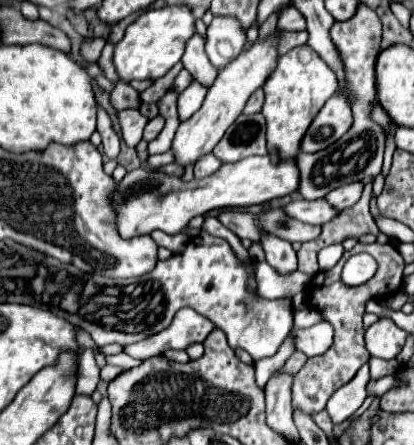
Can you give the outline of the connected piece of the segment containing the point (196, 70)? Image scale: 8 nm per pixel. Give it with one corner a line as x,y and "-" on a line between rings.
195,34
187,42
187,48
185,48
185,54
183,54
181,62
191,72
195,82
199,82
205,88
211,88
211,84
215,82
215,76
217,76
217,68
211,66
209,58
205,54
205,42
199,34

